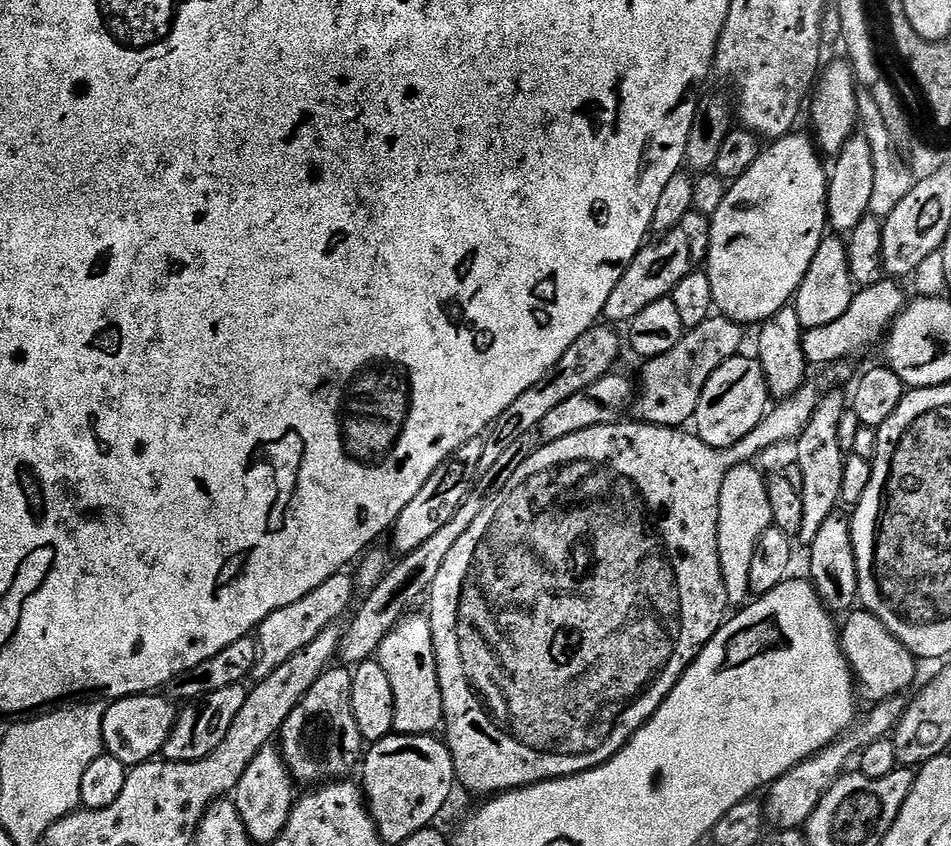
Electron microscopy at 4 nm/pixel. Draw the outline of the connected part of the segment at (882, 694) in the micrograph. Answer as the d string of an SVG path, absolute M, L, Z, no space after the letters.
M852 610L847 613L848 621L839 629L840 649L852 668L852 675L859 691L868 702L879 702L899 697L916 680L917 657L898 638L894 638L882 626L874 614L866 610Z

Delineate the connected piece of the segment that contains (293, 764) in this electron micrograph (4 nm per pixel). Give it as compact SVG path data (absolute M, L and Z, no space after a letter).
M347 667L329 668L310 686L306 698L294 706L290 718L280 727L278 747L297 785L323 786L351 777L355 768L357 771L366 742L360 736L358 722L354 722L352 672Z

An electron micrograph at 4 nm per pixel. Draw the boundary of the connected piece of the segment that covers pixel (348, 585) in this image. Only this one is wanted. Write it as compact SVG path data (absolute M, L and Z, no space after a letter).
M343 571L326 578L326 582L322 582L322 586L314 586L314 590L306 594L306 598L298 598L298 602L290 602L290 606L274 610L274 614L270 614L260 623L255 633L260 653L251 675L253 681L259 682L270 678L270 674L274 674L274 670L278 670L282 662L290 662L290 658L306 650L306 646L310 646L310 642L314 642L318 634L340 622L336 620L342 619L344 615L345 617L349 615L348 607L351 606L356 592L358 593L358 584L348 575L347 571Z

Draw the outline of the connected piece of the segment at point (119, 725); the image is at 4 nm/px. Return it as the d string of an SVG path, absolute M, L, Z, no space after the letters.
M164 694L127 696L113 700L104 709L102 734L107 755L118 758L126 766L146 764L163 753L166 742L176 725L178 708Z

